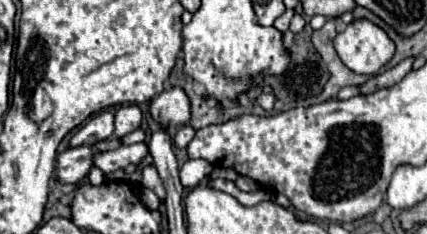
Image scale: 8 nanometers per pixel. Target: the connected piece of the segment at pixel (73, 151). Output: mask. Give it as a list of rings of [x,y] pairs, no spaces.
[[[114,136],[110,140],[104,140],[94,146],[78,146],[78,148],[68,148],[62,154],[56,156],[56,180],[60,184],[76,184],[84,180],[92,168],[92,156],[98,150],[110,150],[118,148],[122,142]]]

